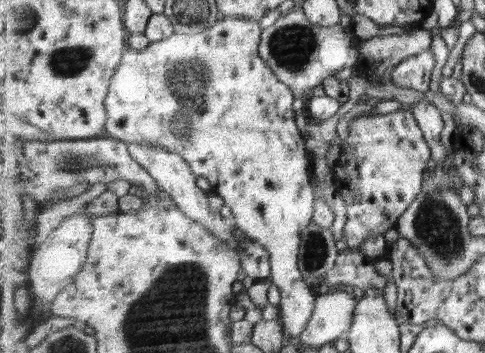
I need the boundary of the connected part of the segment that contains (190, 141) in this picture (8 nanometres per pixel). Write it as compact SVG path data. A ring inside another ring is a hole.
M224 17L217 20L215 25L208 30L199 32L198 34L182 34L174 32L167 39L158 42L150 42L150 44L142 50L129 48L127 53L123 55L123 61L118 69L114 72L111 80L110 93L106 97L106 108L108 120L106 123L105 136L119 139L131 144L158 144L159 147L166 147L171 152L178 152L186 158L187 163L194 169L194 173L198 176L204 176L212 186L211 192L220 196L220 200L231 209L232 223L241 232L245 233L254 243L259 243L269 253L269 265L272 267L273 284L280 290L280 322L284 326L284 334L292 337L299 337L307 328L313 310L315 310L315 302L317 302L317 294L315 288L307 284L303 280L302 271L299 268L299 251L302 243L301 234L312 223L314 218L315 197L313 187L309 178L313 176L313 162L311 154L305 145L305 136L299 129L295 109L293 109L293 101L295 101L294 91L275 75L275 71L267 65L267 61L260 55L260 45L262 42L263 26L255 20L243 18ZM179 114L187 114L189 116L189 131L175 135L173 133L173 120Z

